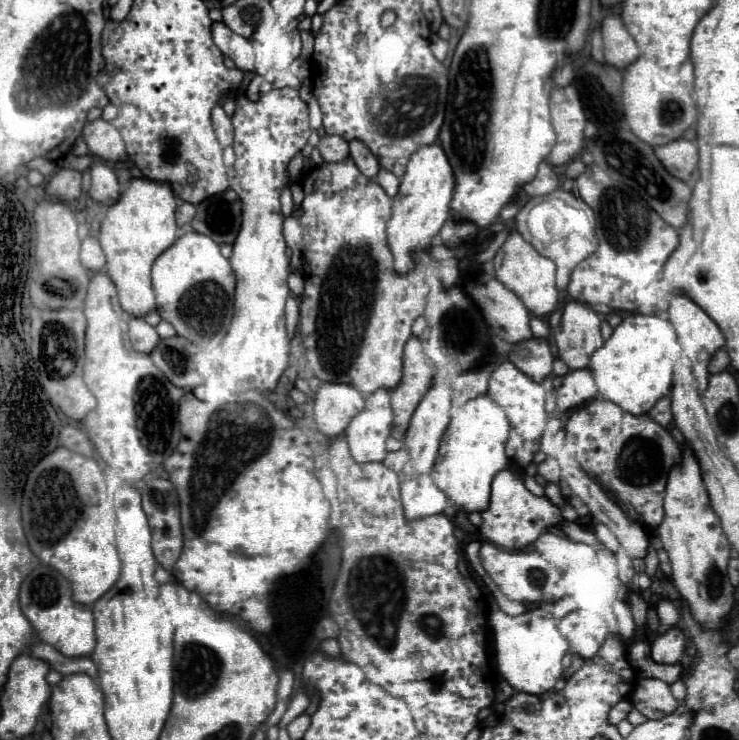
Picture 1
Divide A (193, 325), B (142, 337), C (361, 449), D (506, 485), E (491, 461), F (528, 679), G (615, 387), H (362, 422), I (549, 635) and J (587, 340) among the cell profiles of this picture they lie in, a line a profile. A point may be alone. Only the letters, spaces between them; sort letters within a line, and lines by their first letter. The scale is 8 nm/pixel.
A
B
C H
D
E
F I
G
J

